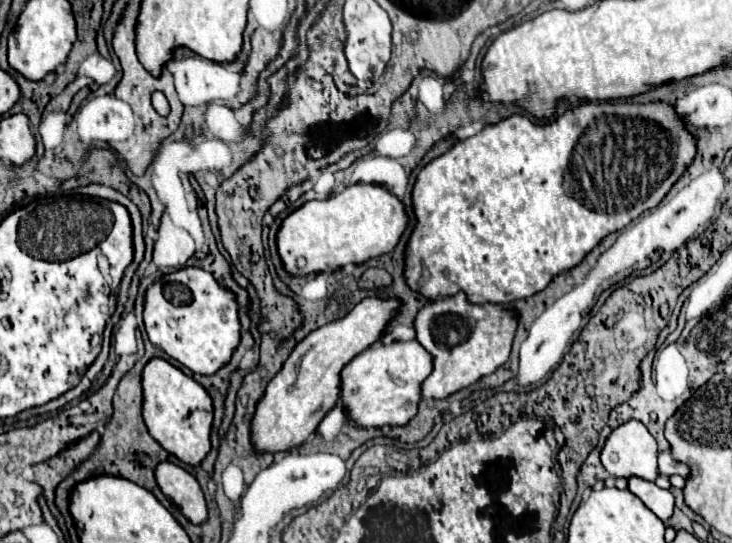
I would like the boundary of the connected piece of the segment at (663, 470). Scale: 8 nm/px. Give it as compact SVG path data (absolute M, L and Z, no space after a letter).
M661 452L659 454L659 474L671 476L671 474L679 474L679 476L689 476L689 468L681 462L675 462L671 458L671 452Z

